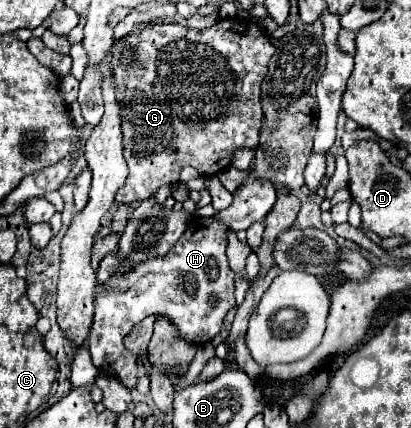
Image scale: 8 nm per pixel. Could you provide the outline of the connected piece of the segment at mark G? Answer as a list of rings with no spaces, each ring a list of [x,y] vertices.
[[[224,18],[218,20],[212,28],[206,30],[194,30],[188,26],[180,26],[180,24],[150,24],[140,32],[130,32],[126,38],[114,42],[112,46],[112,70],[114,70],[114,78],[118,84],[118,100],[122,106],[122,132],[124,132],[124,158],[128,162],[130,174],[126,184],[116,192],[116,202],[118,204],[132,204],[132,202],[140,202],[150,198],[152,194],[156,194],[162,186],[174,184],[180,180],[178,172],[182,166],[194,166],[202,176],[216,176],[222,170],[226,170],[232,164],[234,152],[236,148],[242,146],[256,146],[260,142],[260,130],[262,130],[262,120],[264,120],[264,112],[260,108],[260,82],[266,76],[268,70],[268,62],[274,54],[274,44],[270,34],[258,26],[258,22],[250,20],[250,18]]]

